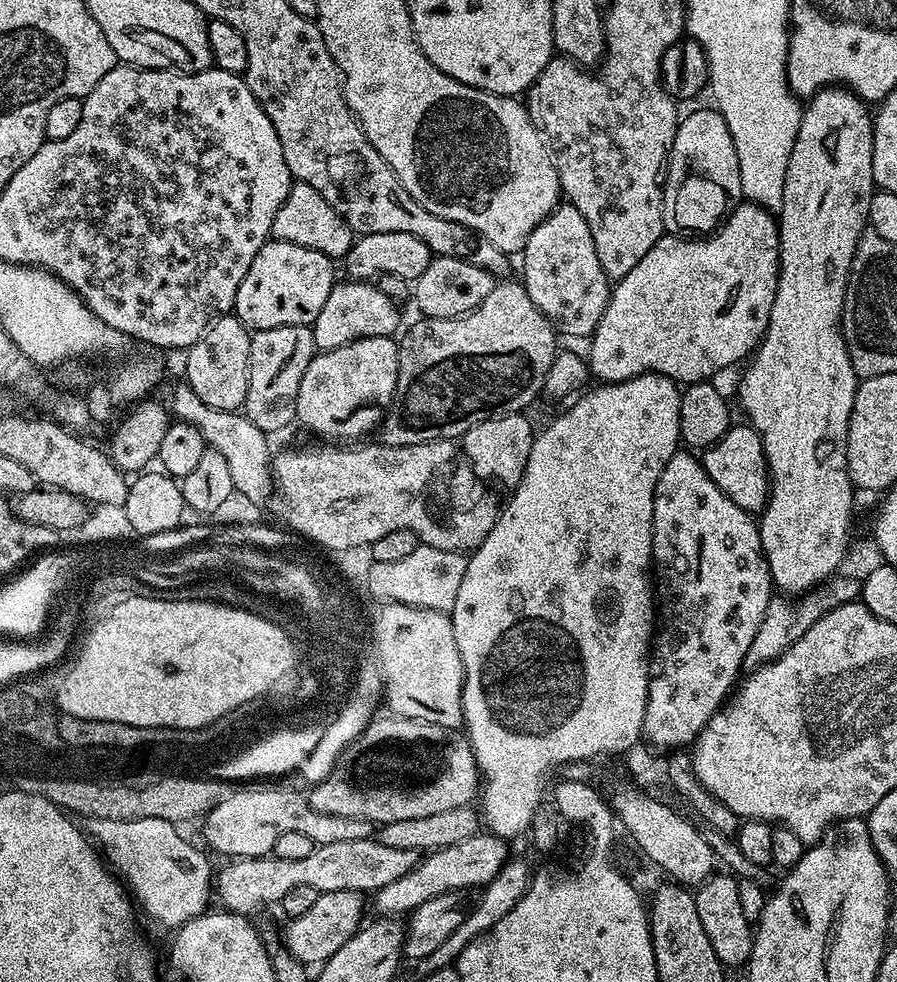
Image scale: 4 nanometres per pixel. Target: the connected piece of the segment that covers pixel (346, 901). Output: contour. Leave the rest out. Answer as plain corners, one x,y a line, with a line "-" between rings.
354,890
321,892
314,906
306,910
306,914
293,916
287,921
282,943
288,947
290,954
294,954
294,958
298,958
305,966
323,964
339,948
346,946
346,942
350,942
350,938
356,932
360,931
362,921
365,919
364,900
365,897

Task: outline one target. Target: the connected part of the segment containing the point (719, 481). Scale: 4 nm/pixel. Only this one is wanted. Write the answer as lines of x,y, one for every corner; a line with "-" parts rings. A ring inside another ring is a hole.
747,422
733,423
726,434
717,442
703,449
702,463
706,474
734,502
742,511
749,514
763,512
764,505
768,502
768,490
770,481
768,478
768,463
764,457
764,447
760,441
760,435
752,429

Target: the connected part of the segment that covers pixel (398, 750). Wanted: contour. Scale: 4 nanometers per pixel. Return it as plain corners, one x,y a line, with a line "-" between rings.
387,715
373,718
364,732
341,753
332,772
321,782
311,785
312,792
307,793
308,805
322,814
362,818
374,826
403,822
405,818
427,818
430,814
454,810
454,806
471,805
481,791
482,777
467,735
425,720

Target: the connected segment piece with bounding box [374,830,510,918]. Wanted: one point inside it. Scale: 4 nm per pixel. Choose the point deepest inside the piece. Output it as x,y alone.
474,862

